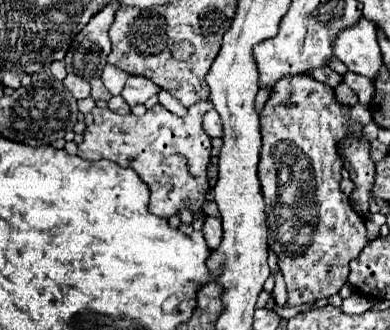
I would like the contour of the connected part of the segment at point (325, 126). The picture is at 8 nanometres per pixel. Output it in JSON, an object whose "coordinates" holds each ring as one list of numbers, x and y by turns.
{"coordinates":[[293,77,291,81,279,81,279,85,275,87,275,93,269,95,269,99,265,103,265,109,261,111,261,137,263,137,263,145,261,145,261,157,259,157,257,175,259,175,261,187,263,187,263,197,265,197,265,205,267,205,265,213,267,213,267,227,269,227,269,249,277,255,279,269,283,271,285,281,287,281,287,305,285,307,299,307,299,305,313,303,317,299,323,299,323,297,339,293,339,289,345,285,347,275,349,275,349,261,355,259,361,253,361,249,369,243,365,219,353,209,349,199,339,189,341,169,343,169,343,159,339,157,339,143,343,139,347,139,353,123,369,123,371,119,373,117,371,117,371,109,369,107,365,107,365,105,343,105,335,97,335,91,329,85,319,83,313,77]]}

